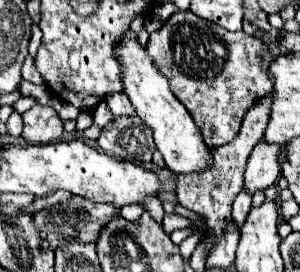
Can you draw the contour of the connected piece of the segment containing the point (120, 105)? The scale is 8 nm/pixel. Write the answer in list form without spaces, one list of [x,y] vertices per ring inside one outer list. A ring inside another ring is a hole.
[[[123,93],[111,95],[111,97],[107,99],[107,105],[109,105],[109,109],[113,111],[115,117],[119,117],[119,115],[133,115],[133,113],[135,113],[131,101],[127,101],[127,97],[123,97]]]

